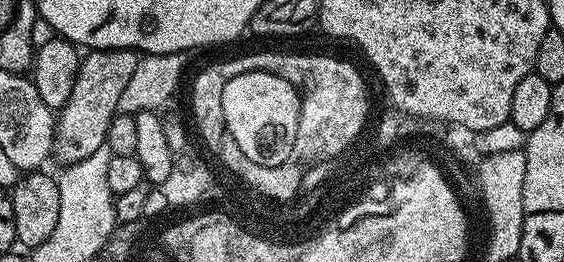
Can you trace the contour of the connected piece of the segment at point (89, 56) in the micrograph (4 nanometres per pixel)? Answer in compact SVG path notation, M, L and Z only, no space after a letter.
M122 47L121 49L109 49L108 51L88 50L79 60L79 72L77 81L73 81L73 93L69 93L69 101L61 108L57 115L55 125L55 145L53 148L54 158L58 158L63 165L72 164L89 157L97 149L105 146L109 125L115 115L120 114L118 102L121 93L125 92L125 85L129 82L129 77L136 71L140 52L130 51Z

